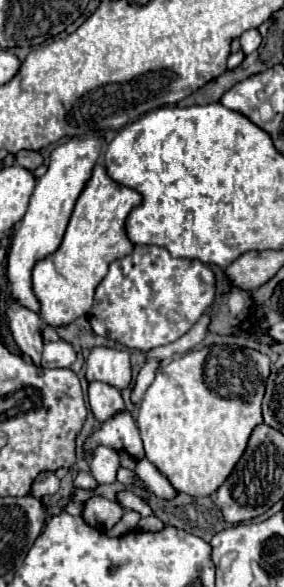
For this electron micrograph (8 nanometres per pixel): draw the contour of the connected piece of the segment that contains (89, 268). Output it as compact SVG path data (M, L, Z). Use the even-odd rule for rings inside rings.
M97 165L89 185L83 189L69 219L65 237L59 249L37 261L31 271L31 287L39 301L39 317L51 325L61 327L73 323L77 317L89 313L93 303L93 289L105 277L109 261L125 257L133 243L125 235L125 217L141 203L141 195L129 187L115 183L103 165Z

